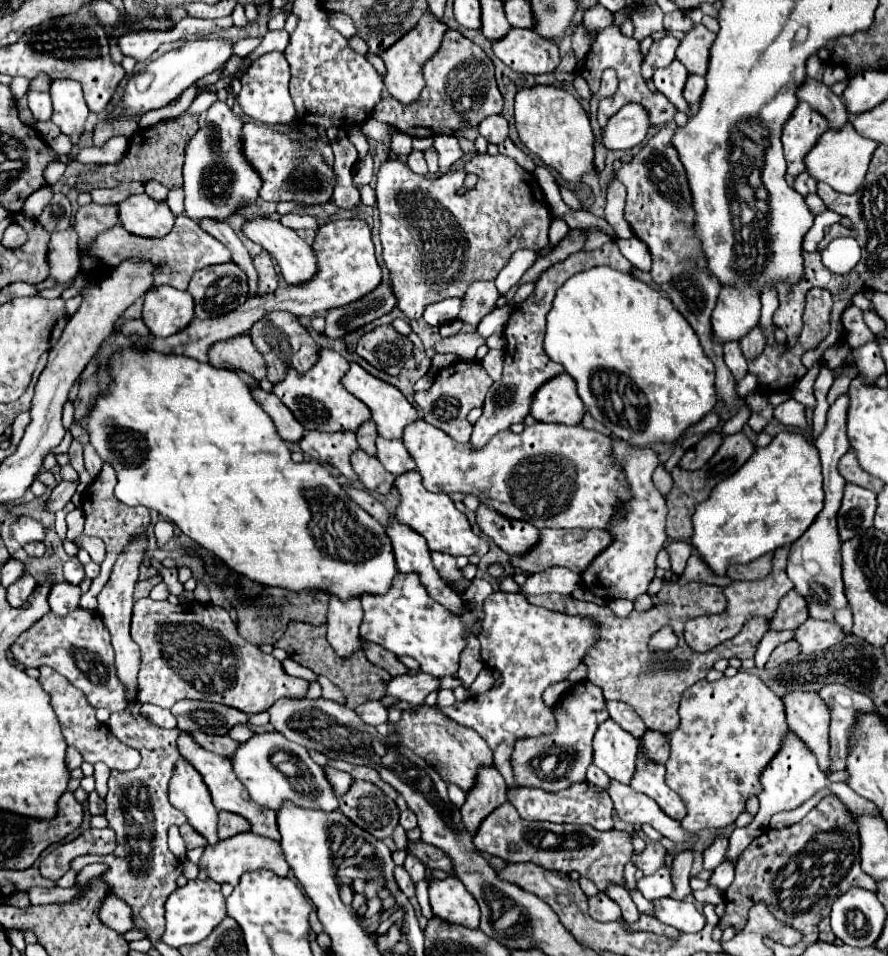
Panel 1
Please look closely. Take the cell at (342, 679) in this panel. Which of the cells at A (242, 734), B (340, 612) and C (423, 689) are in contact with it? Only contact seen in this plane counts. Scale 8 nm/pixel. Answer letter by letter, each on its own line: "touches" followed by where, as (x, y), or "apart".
A: apart
B: touches (333, 649)
C: touches (386, 686)

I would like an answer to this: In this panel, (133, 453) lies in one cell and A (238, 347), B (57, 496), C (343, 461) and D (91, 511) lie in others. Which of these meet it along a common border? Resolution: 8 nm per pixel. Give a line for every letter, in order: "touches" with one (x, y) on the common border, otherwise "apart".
A: touches (221, 368)
B: apart
C: touches (317, 460)
D: touches (114, 489)

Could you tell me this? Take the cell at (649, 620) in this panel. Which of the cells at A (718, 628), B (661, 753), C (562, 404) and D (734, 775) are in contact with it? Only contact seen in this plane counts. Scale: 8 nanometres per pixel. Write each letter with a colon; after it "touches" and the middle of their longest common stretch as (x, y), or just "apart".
A: touches (723, 641)
B: touches (657, 730)
C: apart
D: touches (679, 705)

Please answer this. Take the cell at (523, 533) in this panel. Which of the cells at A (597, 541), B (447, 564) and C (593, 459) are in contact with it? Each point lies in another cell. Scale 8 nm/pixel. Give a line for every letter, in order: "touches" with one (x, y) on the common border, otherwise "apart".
A: touches (530, 548)
B: apart
C: touches (508, 517)

